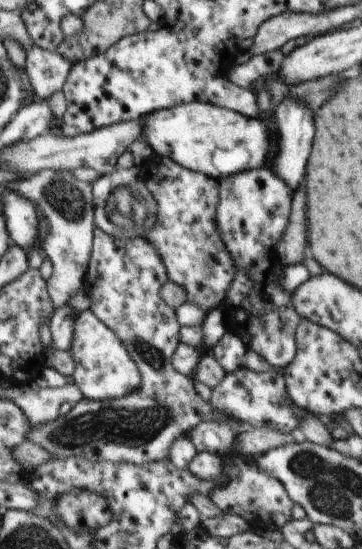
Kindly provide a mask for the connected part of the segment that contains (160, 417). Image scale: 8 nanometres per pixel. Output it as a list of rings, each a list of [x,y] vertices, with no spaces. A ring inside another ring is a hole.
[[[95,226],[83,289],[92,299],[90,308],[93,314],[119,337],[137,365],[141,377],[139,389],[122,398],[108,401],[94,401],[83,397],[67,414],[59,414],[52,421],[47,421],[38,427],[29,423],[30,432],[27,431],[25,441],[41,446],[53,459],[79,455],[93,462],[111,461],[142,465],[169,459],[168,454],[173,442],[189,433],[200,422],[227,423],[237,432],[242,430],[239,422],[226,417],[214,409],[209,401],[203,400],[194,387],[194,380],[175,370],[172,356],[180,343],[181,326],[176,317],[176,309],[165,304],[160,297],[160,288],[167,280],[165,266],[158,252],[147,239],[131,233],[128,239],[120,240]]]

